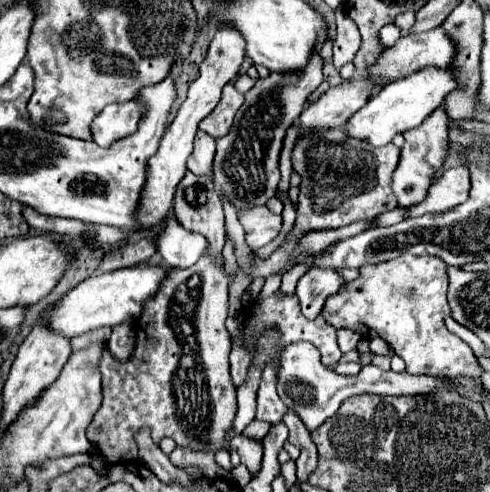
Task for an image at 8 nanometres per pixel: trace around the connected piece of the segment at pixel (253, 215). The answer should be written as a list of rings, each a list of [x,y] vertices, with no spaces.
[[[248,207],[238,213],[246,231],[246,243],[252,251],[268,245],[282,229],[282,217],[274,215],[268,207]]]

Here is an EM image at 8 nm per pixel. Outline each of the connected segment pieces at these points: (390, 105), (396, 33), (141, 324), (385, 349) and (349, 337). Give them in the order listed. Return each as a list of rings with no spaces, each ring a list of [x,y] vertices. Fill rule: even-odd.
[[[430,67],[430,69],[416,71],[416,75],[400,79],[398,83],[390,83],[390,87],[384,87],[376,95],[372,95],[368,99],[368,103],[346,121],[344,133],[346,133],[346,137],[362,139],[374,147],[388,145],[396,133],[404,133],[410,127],[416,127],[436,107],[442,107],[444,97],[456,87],[458,87],[458,81],[454,81],[452,69],[432,69]]]
[[[386,25],[382,31],[380,31],[380,43],[384,47],[392,47],[398,39],[400,39],[400,29],[396,25]]]
[[[200,259],[194,267],[188,267],[188,269],[170,269],[166,279],[160,283],[156,295],[152,295],[144,307],[142,307],[142,313],[136,321],[136,345],[134,345],[134,351],[132,351],[132,357],[128,361],[118,361],[110,355],[108,349],[104,349],[102,357],[100,357],[100,375],[102,375],[102,405],[98,407],[98,411],[94,413],[92,421],[90,421],[90,427],[86,429],[86,437],[92,445],[98,447],[98,451],[102,455],[106,455],[106,459],[110,463],[128,463],[128,461],[136,461],[138,457],[138,443],[134,443],[134,435],[144,429],[144,427],[150,427],[150,433],[152,433],[152,439],[154,441],[160,441],[162,437],[170,437],[176,441],[178,447],[190,447],[192,451],[220,451],[221,449],[234,449],[238,455],[240,455],[240,461],[250,469],[250,473],[256,473],[260,469],[260,463],[262,463],[262,445],[258,441],[250,441],[246,437],[242,437],[240,433],[234,433],[234,417],[236,417],[236,411],[238,411],[238,403],[236,403],[236,387],[232,383],[232,377],[230,377],[230,363],[228,363],[228,355],[230,355],[230,335],[224,327],[224,321],[226,321],[226,313],[228,313],[228,277],[224,273],[222,267],[218,267],[218,263],[214,263],[214,259]]]
[[[380,337],[368,339],[368,347],[370,347],[370,351],[372,351],[374,355],[384,355],[384,357],[392,357],[392,355],[394,355],[392,349],[388,347],[388,343],[386,343],[384,339],[380,339]]]
[[[340,329],[338,331],[338,345],[340,345],[342,353],[348,353],[348,351],[356,349],[356,345],[358,345],[360,339],[362,339],[362,335],[356,333],[356,331],[352,331],[352,329]]]

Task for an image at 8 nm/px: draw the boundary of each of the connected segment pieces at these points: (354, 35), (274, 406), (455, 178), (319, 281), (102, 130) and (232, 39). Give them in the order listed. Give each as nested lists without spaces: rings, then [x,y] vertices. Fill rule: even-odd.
[[[338,7],[336,11],[336,25],[338,25],[338,35],[334,39],[334,65],[340,69],[342,65],[350,63],[360,47],[360,33],[356,23],[346,15],[344,7]]]
[[[278,353],[276,357],[266,365],[266,369],[262,371],[262,381],[258,387],[258,413],[256,419],[258,421],[268,421],[268,423],[276,424],[282,415],[286,413],[286,405],[280,401],[278,393],[276,393],[276,383],[274,383],[274,369],[278,363]]]
[[[454,167],[442,173],[442,177],[430,187],[428,197],[414,209],[412,217],[424,215],[424,211],[448,211],[468,199],[470,193],[470,171],[466,167]]]
[[[324,271],[324,277],[310,277],[310,275],[300,277],[300,283],[296,287],[296,297],[300,299],[304,317],[308,319],[318,317],[326,299],[344,287],[346,281],[338,273],[330,271]]]
[[[136,101],[114,103],[104,107],[90,125],[92,141],[100,147],[108,147],[124,135],[130,135],[130,131],[136,131],[138,115],[142,115],[142,107],[138,107]]]
[[[230,27],[218,29],[218,33],[214,35],[214,39],[210,43],[206,59],[200,63],[198,79],[194,83],[190,83],[186,101],[180,105],[174,121],[170,123],[170,127],[166,129],[166,135],[160,141],[160,151],[156,155],[152,155],[148,161],[148,177],[146,177],[146,187],[142,191],[140,211],[138,211],[138,219],[144,225],[158,223],[172,209],[176,185],[182,181],[182,177],[186,173],[186,159],[190,157],[192,141],[198,131],[198,123],[218,105],[222,87],[236,77],[242,61],[244,61],[242,35],[238,35],[238,31],[230,31]]]

